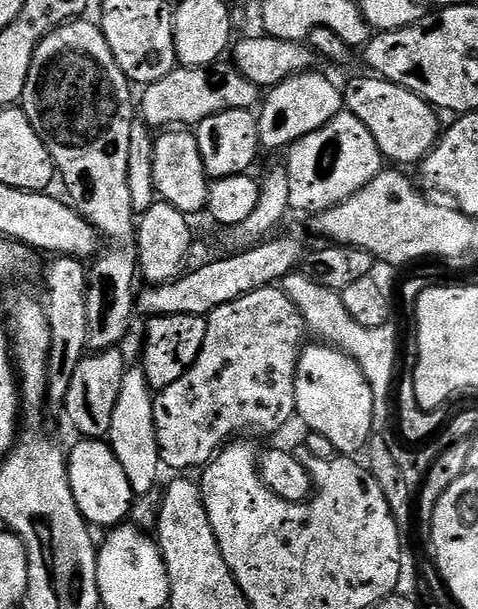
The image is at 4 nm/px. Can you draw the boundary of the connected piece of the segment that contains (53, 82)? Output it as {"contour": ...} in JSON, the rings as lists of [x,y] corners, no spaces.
{"contour":[[[72,21],[58,27],[55,31],[50,31],[41,41],[41,45],[35,50],[33,65],[29,69],[29,77],[25,81],[25,93],[21,100],[21,110],[29,117],[33,129],[41,137],[45,149],[51,155],[51,160],[55,163],[55,170],[58,178],[63,179],[63,187],[67,190],[66,198],[72,207],[93,225],[96,231],[104,240],[111,244],[104,246],[94,260],[95,268],[92,266],[89,271],[89,283],[87,289],[87,308],[89,309],[89,333],[87,334],[87,346],[92,352],[110,351],[120,346],[119,342],[127,335],[127,330],[131,327],[131,314],[137,311],[137,286],[135,287],[135,275],[137,279],[137,268],[139,266],[139,245],[137,242],[137,213],[133,209],[133,197],[129,197],[129,141],[131,140],[131,127],[137,121],[137,99],[131,96],[133,84],[125,77],[121,65],[117,65],[117,57],[113,57],[113,49],[109,49],[109,41],[105,41],[103,29],[98,22],[83,23],[87,21]]]}

